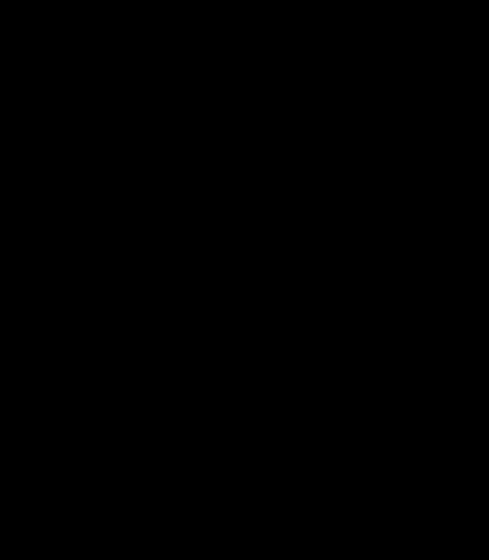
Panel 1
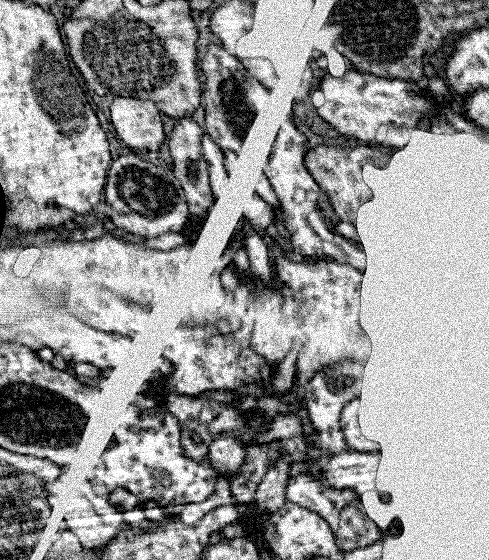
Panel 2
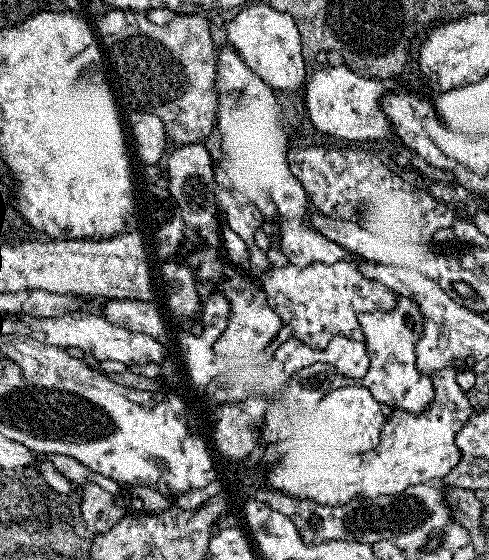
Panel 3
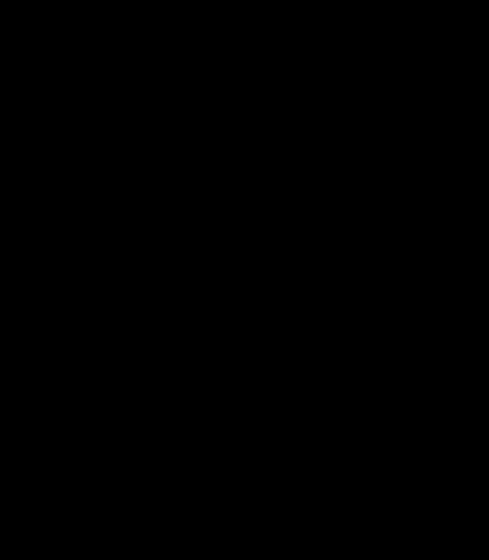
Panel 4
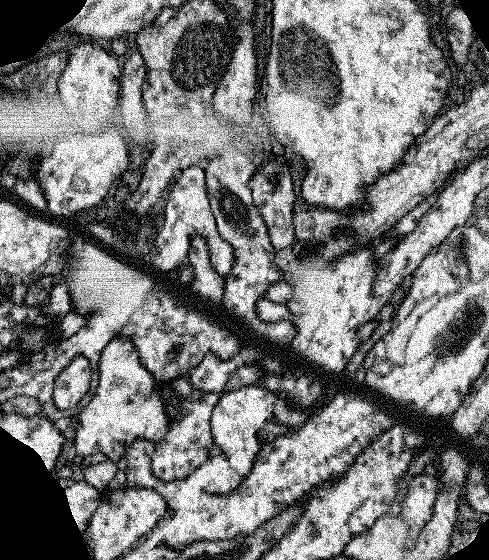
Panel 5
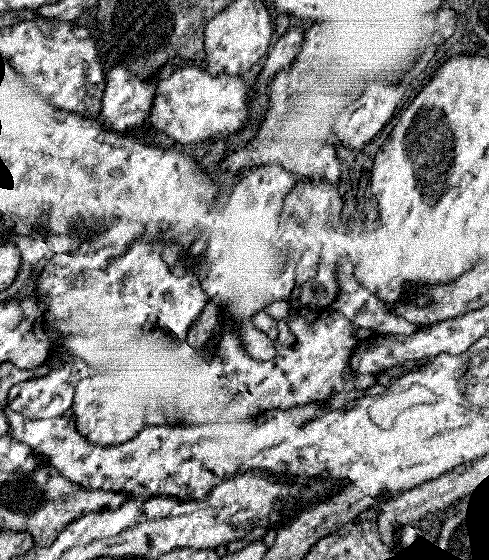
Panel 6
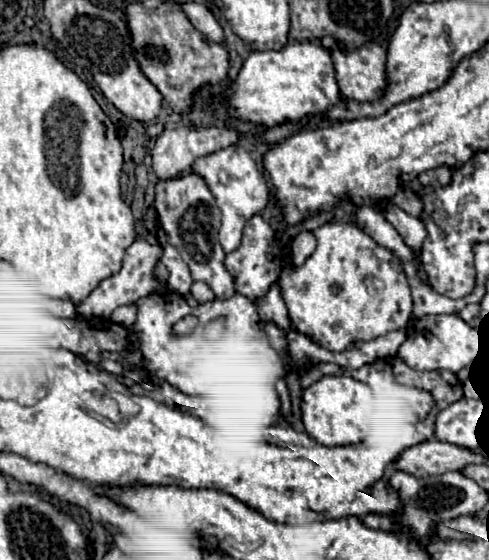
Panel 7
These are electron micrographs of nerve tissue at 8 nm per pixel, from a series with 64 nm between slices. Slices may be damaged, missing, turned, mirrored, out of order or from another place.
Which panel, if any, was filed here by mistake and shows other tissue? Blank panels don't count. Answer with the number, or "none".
none

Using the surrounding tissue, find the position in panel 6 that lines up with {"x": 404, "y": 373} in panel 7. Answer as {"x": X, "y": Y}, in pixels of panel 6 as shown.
{"x": 43, "y": 371}

